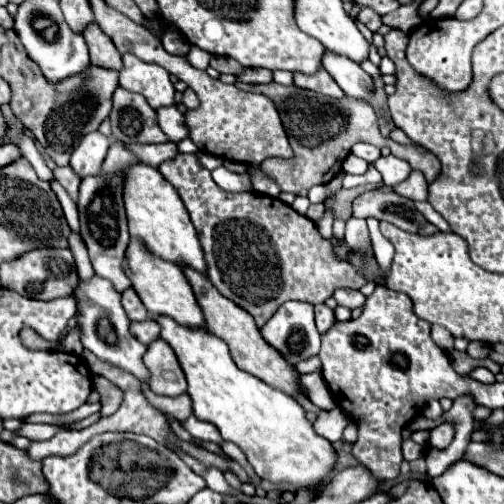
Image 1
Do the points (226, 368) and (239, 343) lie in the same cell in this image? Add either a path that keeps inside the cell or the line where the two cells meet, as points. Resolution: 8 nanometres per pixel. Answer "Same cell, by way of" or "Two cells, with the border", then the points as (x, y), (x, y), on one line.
Two cells, with the border (206, 328), (210, 333), (226, 342), (226, 345), (230, 348), (234, 363), (240, 369), (251, 373), (254, 377), (259, 377), (270, 387), (293, 396)

